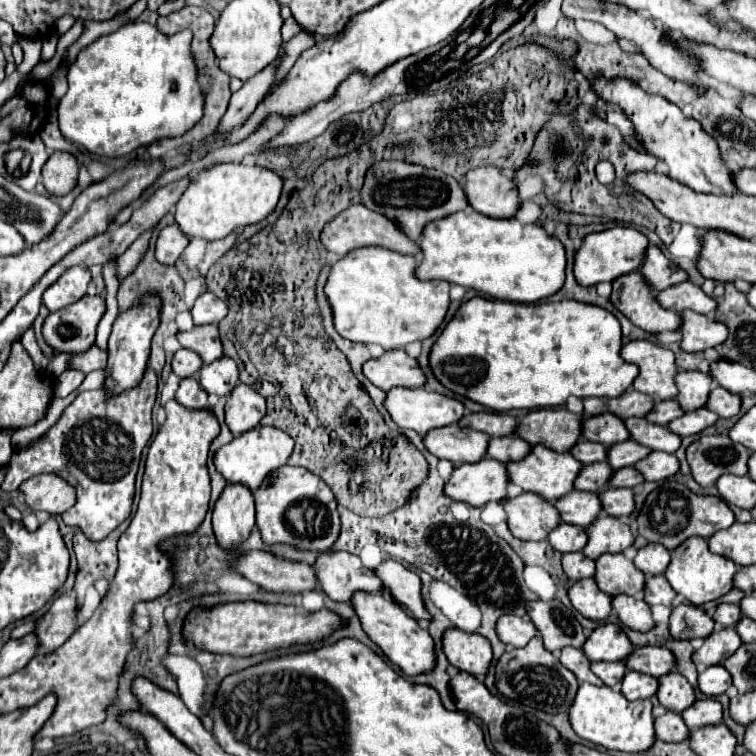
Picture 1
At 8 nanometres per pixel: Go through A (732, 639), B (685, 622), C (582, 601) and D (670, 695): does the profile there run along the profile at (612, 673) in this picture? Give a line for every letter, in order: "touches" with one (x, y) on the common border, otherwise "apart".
A: apart
B: apart
C: apart
D: apart

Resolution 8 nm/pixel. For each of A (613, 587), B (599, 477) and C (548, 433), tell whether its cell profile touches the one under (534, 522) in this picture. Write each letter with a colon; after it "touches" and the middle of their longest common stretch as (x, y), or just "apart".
A: apart
B: apart
C: apart

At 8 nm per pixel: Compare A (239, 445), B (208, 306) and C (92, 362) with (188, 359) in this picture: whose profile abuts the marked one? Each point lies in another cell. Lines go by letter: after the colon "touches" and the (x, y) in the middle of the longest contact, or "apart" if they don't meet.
A: apart
B: apart
C: apart

